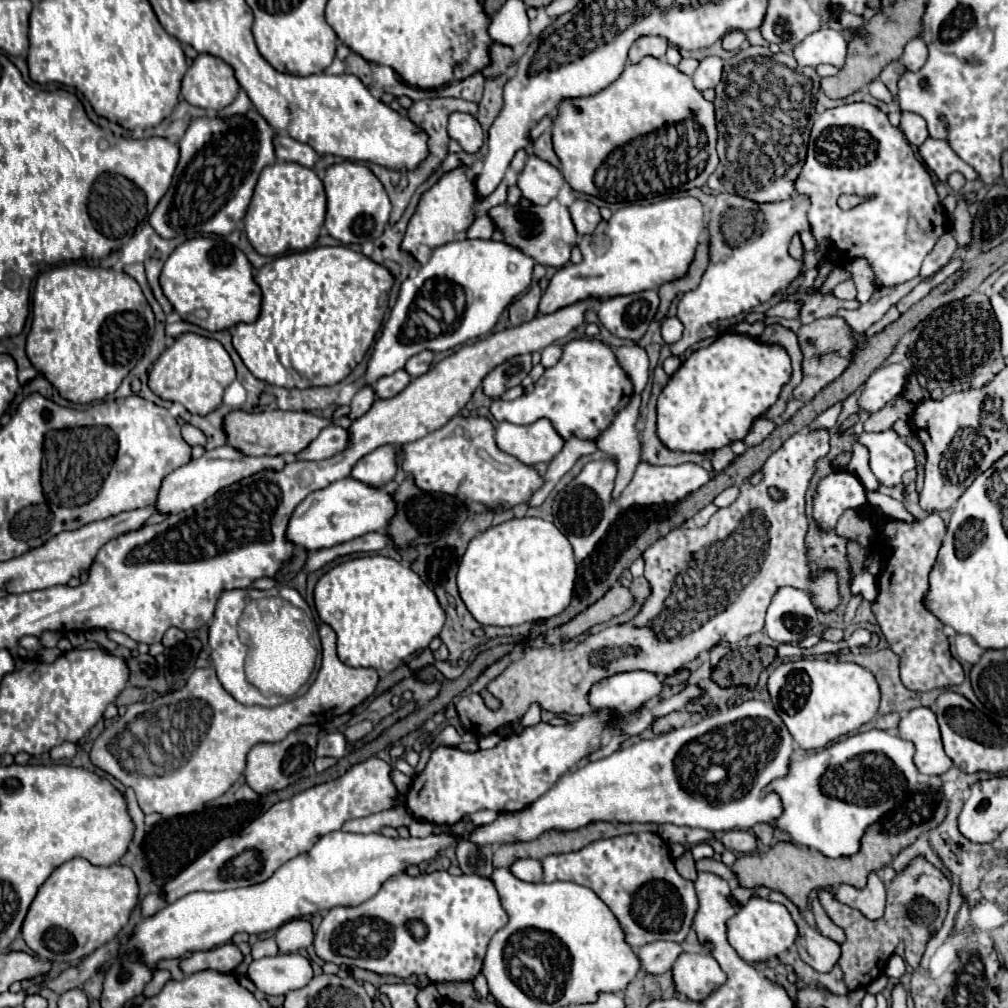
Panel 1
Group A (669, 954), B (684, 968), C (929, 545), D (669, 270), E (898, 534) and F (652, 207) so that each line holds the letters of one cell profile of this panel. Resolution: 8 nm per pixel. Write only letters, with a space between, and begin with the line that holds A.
A
B
C E
D F

